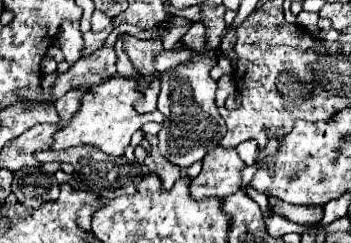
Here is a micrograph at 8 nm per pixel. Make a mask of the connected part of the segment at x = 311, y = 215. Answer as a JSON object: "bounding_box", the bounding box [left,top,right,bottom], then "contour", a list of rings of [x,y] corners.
{"bounding_box":[270,196,324,224],"contour":[[[270,196],[270,206],[276,214],[282,214],[286,218],[290,218],[292,222],[300,222],[300,224],[316,224],[322,214],[324,214],[324,208],[322,206],[294,206],[294,204],[288,204],[288,202],[282,202],[280,198],[274,198]]]}

